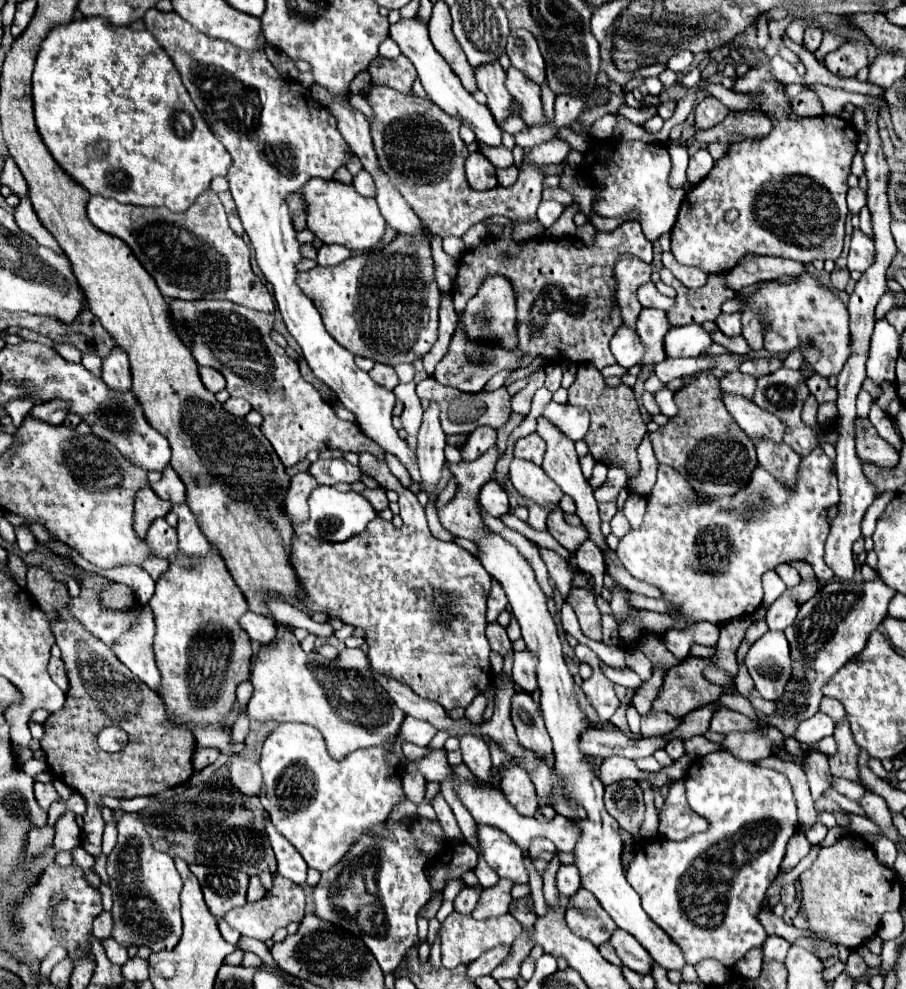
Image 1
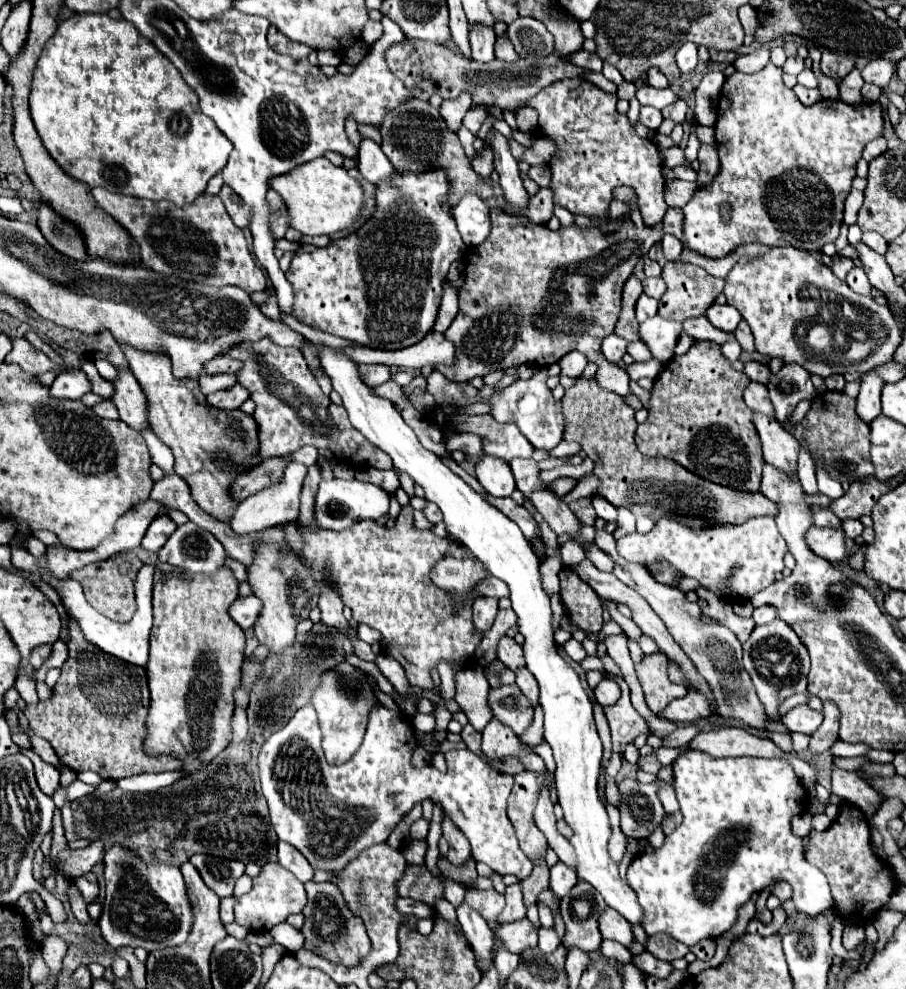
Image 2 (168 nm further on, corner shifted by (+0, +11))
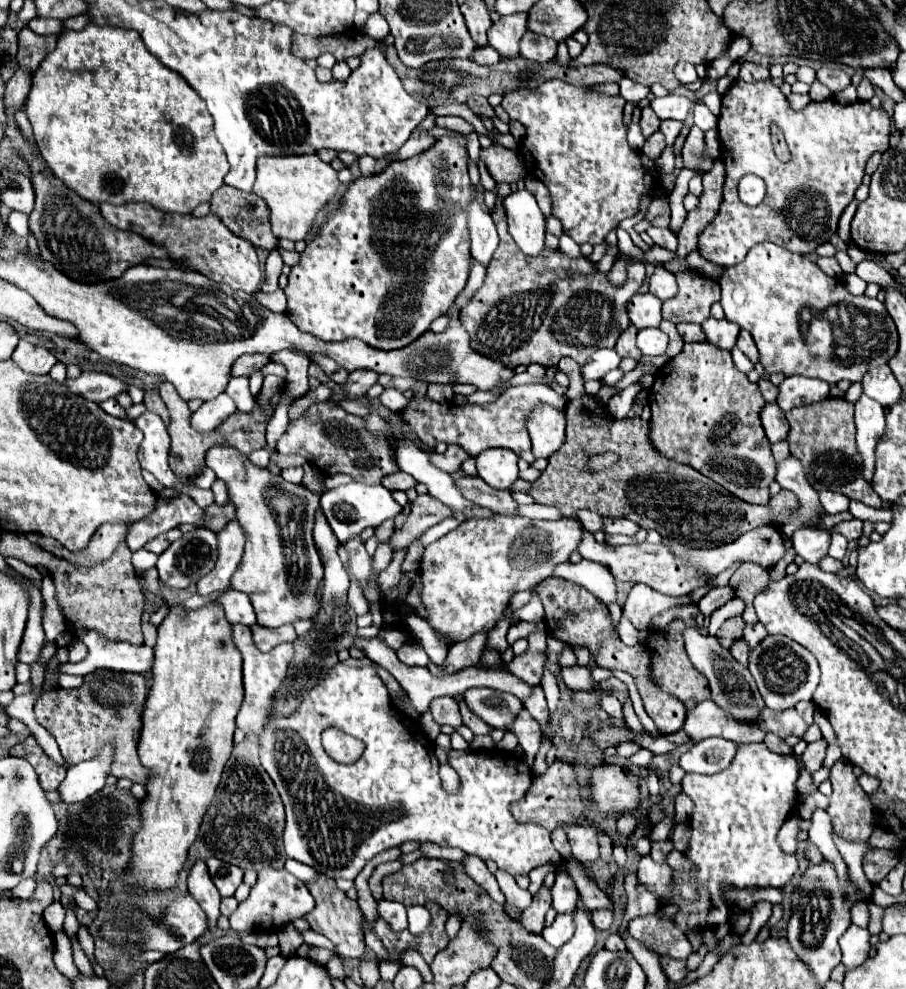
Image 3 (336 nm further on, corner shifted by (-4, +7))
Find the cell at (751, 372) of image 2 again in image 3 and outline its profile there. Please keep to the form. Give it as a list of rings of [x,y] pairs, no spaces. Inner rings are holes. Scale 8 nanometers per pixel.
[[[760,379],[758,387],[760,387],[760,391],[762,391],[762,395],[768,403],[776,403],[776,397],[778,397],[778,387],[776,385],[772,385],[768,379]]]

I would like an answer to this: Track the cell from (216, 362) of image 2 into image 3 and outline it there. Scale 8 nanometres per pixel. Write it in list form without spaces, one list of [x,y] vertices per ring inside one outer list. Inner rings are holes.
[[[254,353],[254,355],[244,355],[236,361],[234,369],[232,369],[232,377],[240,377],[240,375],[252,375],[254,371],[262,369],[266,363],[270,361],[268,355],[262,353]]]

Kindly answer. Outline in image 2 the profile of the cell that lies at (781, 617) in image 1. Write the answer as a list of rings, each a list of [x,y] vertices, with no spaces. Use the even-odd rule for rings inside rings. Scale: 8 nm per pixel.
[[[764,605],[764,607],[758,607],[754,609],[754,615],[752,619],[756,621],[756,625],[762,625],[762,623],[768,623],[768,621],[774,621],[778,617],[776,609],[772,605]]]

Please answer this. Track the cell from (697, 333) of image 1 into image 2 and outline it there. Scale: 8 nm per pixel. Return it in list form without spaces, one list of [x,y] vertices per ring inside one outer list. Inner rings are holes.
[[[660,315],[648,319],[648,321],[644,321],[644,325],[640,325],[640,337],[650,347],[652,355],[662,363],[668,361],[670,357],[674,357],[674,347],[678,343],[682,331],[684,331],[684,321],[664,319]]]

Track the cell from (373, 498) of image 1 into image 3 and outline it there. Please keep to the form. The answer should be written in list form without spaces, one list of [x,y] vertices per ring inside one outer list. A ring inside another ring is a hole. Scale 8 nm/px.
[[[398,471],[398,473],[392,473],[392,475],[384,477],[382,485],[384,485],[386,489],[390,489],[390,491],[396,491],[396,489],[406,491],[406,489],[410,489],[410,487],[416,487],[416,479],[410,477],[410,475],[406,475],[406,473],[402,473],[402,471]]]

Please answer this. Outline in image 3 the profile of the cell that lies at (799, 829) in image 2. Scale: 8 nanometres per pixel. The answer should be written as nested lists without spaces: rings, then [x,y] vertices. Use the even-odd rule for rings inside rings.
[[[792,817],[792,819],[788,819],[784,825],[782,825],[782,829],[778,831],[778,837],[776,837],[776,841],[778,841],[778,845],[780,845],[780,849],[784,851],[784,853],[794,853],[796,851],[796,835],[798,835],[798,821],[800,821],[800,817]]]

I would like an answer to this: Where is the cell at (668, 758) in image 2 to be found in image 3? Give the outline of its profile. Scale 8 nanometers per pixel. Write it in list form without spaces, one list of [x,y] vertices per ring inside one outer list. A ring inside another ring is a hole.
[[[710,737],[704,741],[698,741],[690,747],[690,751],[686,751],[678,765],[686,771],[686,773],[720,773],[724,771],[730,763],[732,757],[738,749],[738,743],[722,739],[722,737]]]

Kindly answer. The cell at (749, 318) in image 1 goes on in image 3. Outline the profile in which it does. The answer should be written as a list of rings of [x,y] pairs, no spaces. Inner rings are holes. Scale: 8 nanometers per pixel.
[[[742,331],[742,333],[738,335],[736,347],[738,347],[752,363],[758,363],[758,349],[756,349],[756,345],[754,345],[754,341],[752,341],[752,335],[750,335],[748,331]]]

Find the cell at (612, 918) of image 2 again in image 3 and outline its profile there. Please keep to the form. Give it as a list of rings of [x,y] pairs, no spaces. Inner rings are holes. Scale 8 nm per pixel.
[[[610,909],[592,911],[592,923],[596,929],[610,929],[614,923],[614,913]]]

